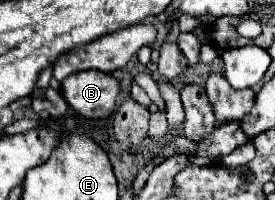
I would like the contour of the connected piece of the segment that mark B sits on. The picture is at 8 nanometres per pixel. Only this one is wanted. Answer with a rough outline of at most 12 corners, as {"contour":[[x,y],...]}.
{"contour":[[82,71],[60,95],[82,117],[108,117],[118,79]]}

